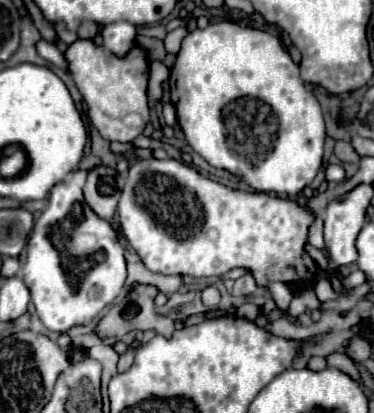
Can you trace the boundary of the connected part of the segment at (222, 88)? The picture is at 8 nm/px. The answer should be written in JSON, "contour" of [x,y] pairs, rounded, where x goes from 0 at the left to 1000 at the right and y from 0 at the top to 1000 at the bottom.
{"contour":[[[586,51],[548,70],[521,70],[489,94],[457,167],[452,206],[457,245],[495,337],[559,400],[607,409],[682,462],[773,477],[789,477],[842,433],[864,390],[869,346],[858,254],[837,225],[821,220],[799,162],[735,85],[676,65],[644,65],[623,51]]]}

